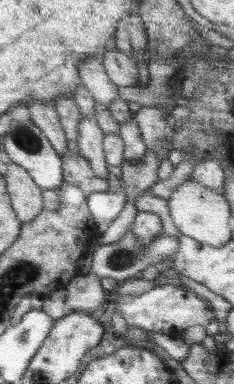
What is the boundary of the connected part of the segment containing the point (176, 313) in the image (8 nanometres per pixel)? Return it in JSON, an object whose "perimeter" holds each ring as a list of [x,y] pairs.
{"perimeter":[[[171,284],[153,288],[139,296],[116,296],[114,302],[115,308],[119,310],[118,314],[127,325],[170,336],[177,336],[187,328],[197,325],[207,327],[215,318],[213,309],[200,296],[188,288]]]}

